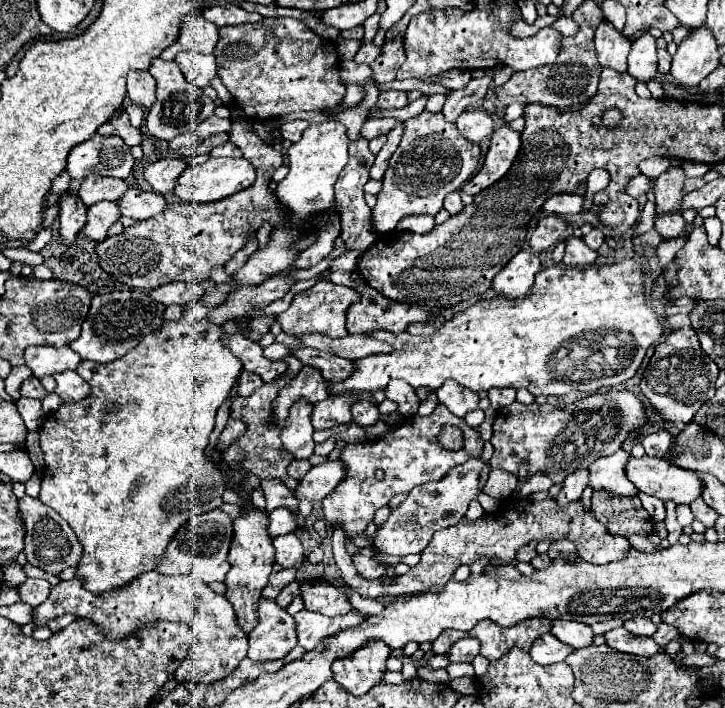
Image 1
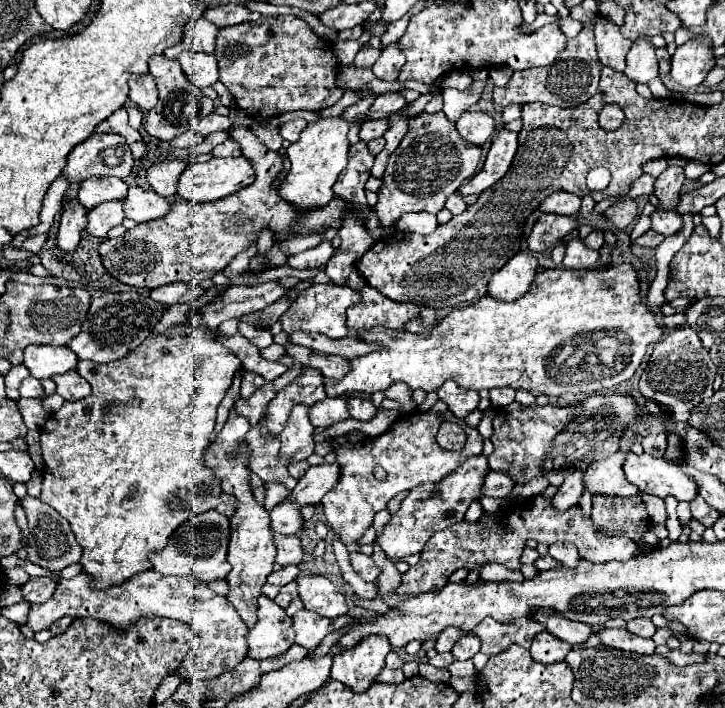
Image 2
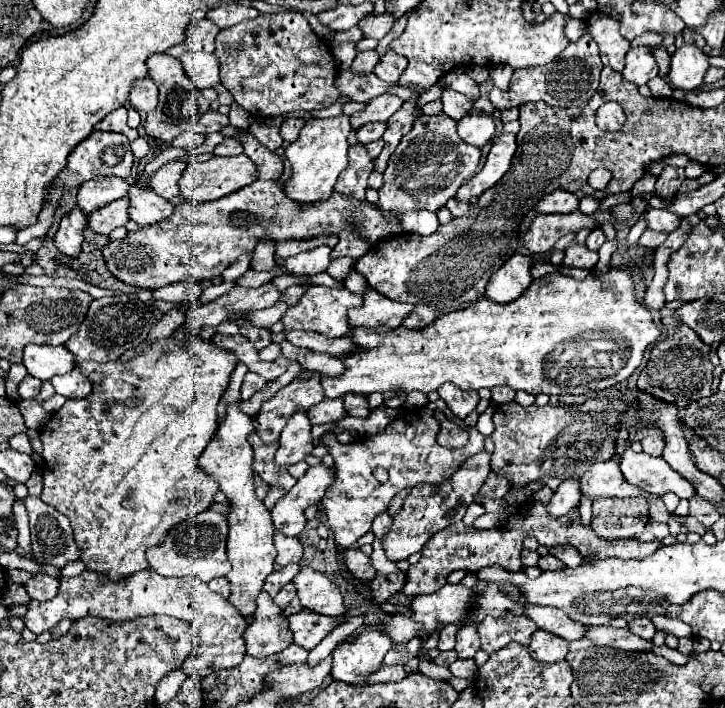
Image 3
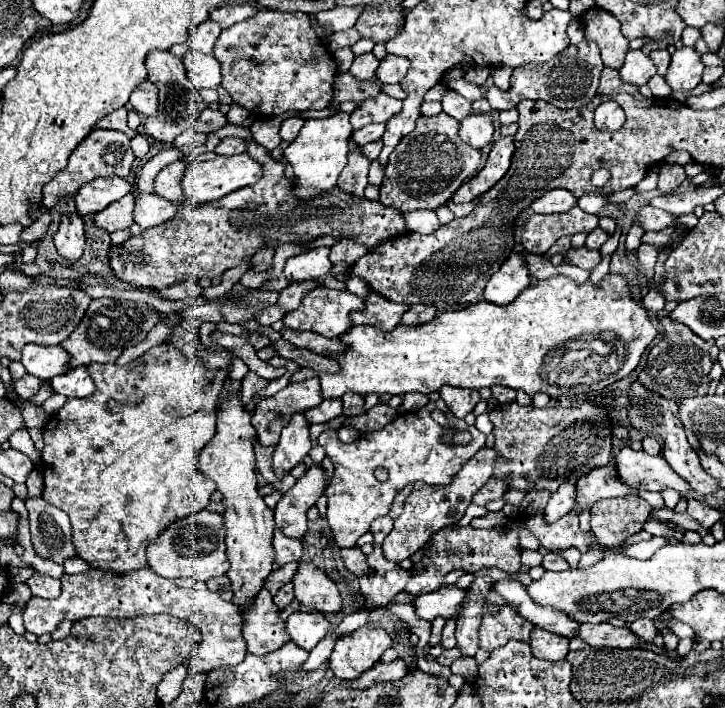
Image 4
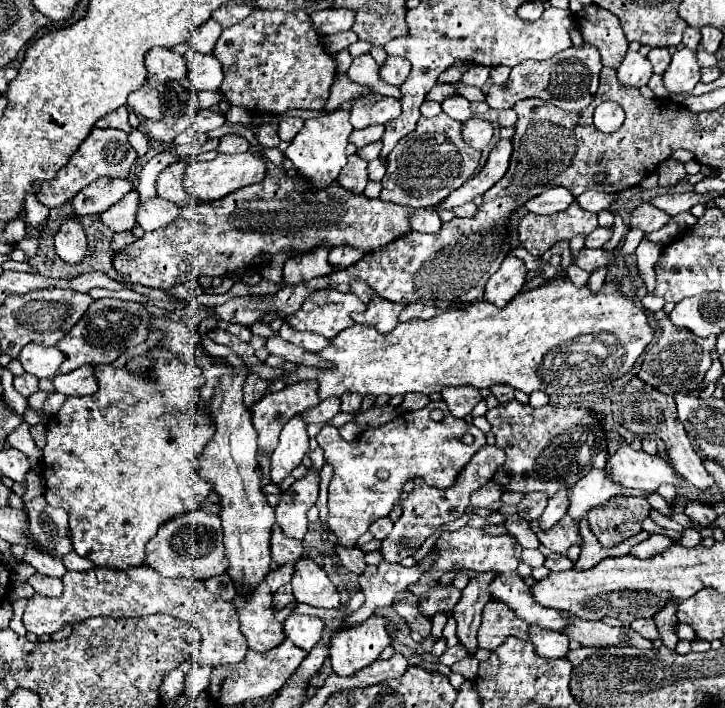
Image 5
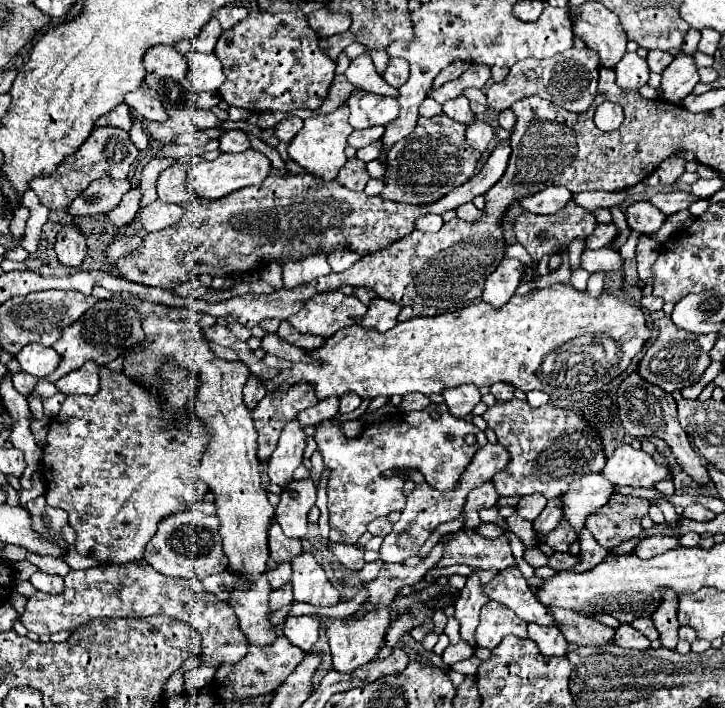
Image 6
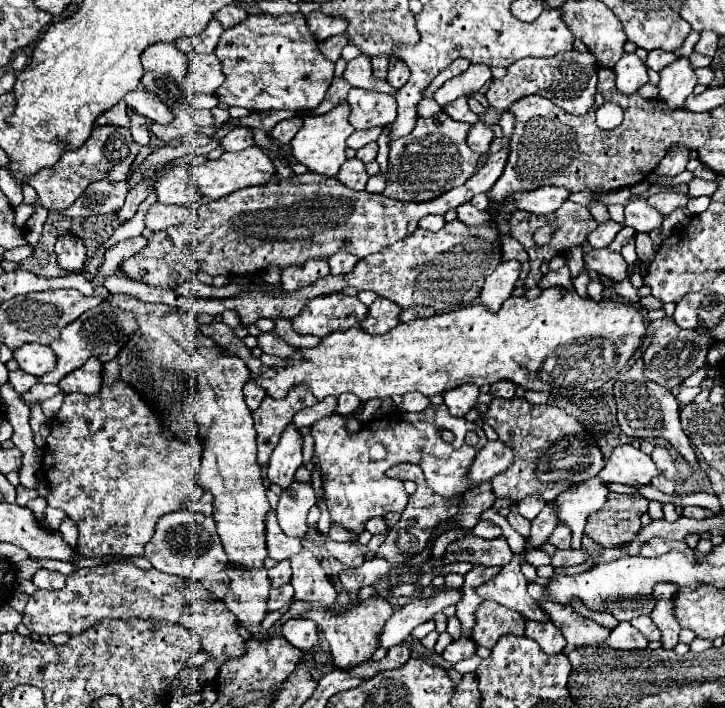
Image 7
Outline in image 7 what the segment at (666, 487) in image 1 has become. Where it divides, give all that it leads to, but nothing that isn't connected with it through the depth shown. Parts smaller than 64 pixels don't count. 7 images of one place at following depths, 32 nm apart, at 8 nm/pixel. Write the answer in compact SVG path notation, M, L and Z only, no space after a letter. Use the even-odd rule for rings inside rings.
M620 444L612 450L598 476L604 482L620 482L628 486L648 484L658 474L652 458L632 444Z

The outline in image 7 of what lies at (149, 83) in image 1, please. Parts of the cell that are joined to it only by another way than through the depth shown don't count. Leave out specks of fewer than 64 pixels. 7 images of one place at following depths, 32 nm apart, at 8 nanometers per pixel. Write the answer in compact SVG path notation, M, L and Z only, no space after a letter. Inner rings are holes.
M138 88L134 92L128 92L124 100L130 108L134 108L138 114L146 116L156 124L170 124L174 120L174 114L170 112L170 108L154 92Z

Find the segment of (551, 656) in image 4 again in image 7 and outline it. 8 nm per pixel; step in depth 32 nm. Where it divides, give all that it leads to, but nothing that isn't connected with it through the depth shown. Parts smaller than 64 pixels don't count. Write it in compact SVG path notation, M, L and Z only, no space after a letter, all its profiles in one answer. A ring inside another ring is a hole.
M526 620L526 636L536 640L546 654L558 654L566 646L562 632L548 620L546 622Z

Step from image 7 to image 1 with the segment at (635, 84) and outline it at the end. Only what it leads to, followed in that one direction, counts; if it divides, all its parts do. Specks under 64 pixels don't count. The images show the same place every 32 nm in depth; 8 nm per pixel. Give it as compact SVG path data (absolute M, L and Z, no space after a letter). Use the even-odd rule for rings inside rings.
M642 34L632 42L632 50L628 54L628 74L638 82L650 82L658 76L654 36Z

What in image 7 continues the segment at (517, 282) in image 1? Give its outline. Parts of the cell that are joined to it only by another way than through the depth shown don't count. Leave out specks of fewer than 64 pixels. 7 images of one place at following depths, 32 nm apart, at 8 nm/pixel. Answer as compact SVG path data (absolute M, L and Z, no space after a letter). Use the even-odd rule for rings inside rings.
M512 260L512 262L498 264L496 272L492 272L492 276L488 276L488 280L484 282L484 288L480 292L482 304L490 312L498 312L502 302L506 298L510 298L510 294L514 290L514 282L518 280L518 276L520 276L520 262Z

